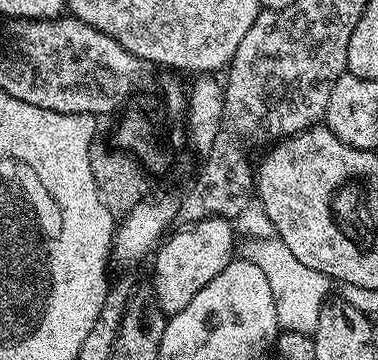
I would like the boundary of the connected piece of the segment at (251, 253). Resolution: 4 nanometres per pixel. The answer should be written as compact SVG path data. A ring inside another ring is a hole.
M245 238L238 247L239 254L250 260L266 277L270 285L270 293L274 293L274 309L285 331L302 333L303 335L315 335L318 329L318 313L322 313L324 304L329 298L328 286L330 280L318 269L310 269L310 265L302 265L290 249L278 238L250 239Z

